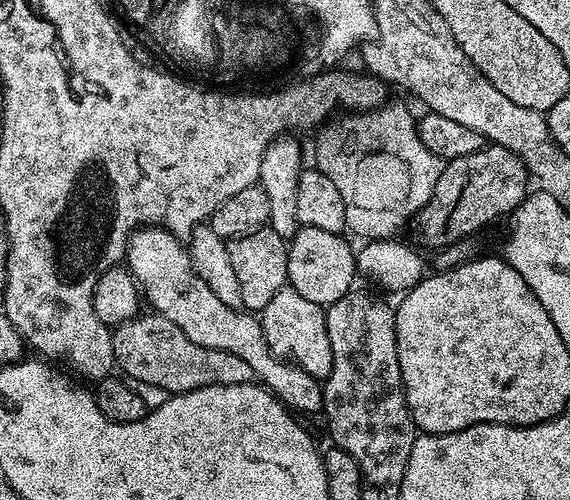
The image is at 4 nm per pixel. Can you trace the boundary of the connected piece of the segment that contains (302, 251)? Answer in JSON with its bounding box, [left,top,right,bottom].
[287,227,357,306]

